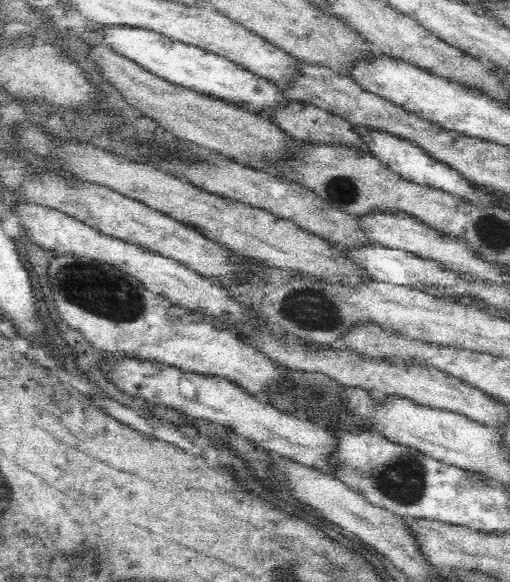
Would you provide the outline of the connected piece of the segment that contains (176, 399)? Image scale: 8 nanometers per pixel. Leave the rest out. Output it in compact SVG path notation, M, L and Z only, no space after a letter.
M107 354L96 361L102 376L128 395L146 400L149 404L166 406L200 422L218 423L236 434L258 444L266 451L297 461L325 473L335 472L332 453L336 451L339 437L328 432L324 425L314 424L310 419L282 412L259 397L246 393L233 382L216 375L200 375L181 371L173 365L159 361L139 361L124 355L114 359Z

